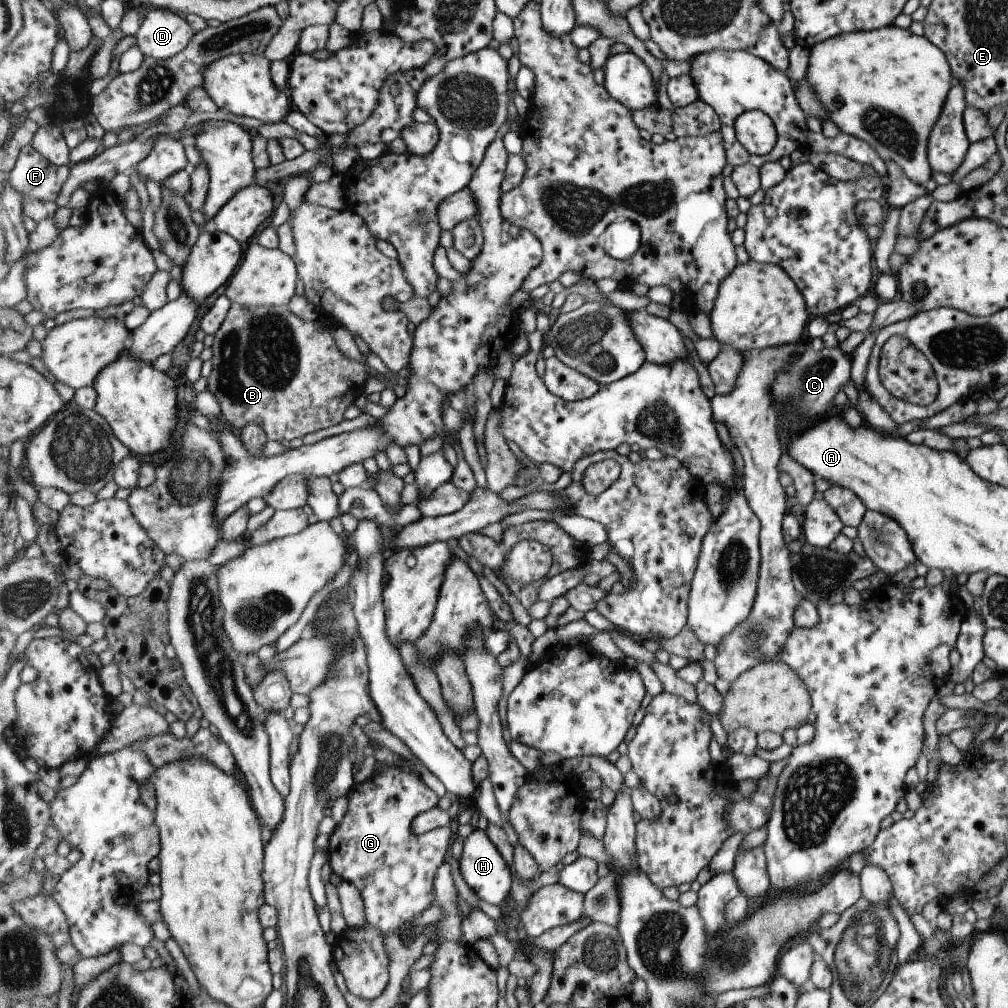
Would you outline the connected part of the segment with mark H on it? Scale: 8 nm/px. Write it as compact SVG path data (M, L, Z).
M475 828L472 833L463 840L463 850L459 859L460 874L465 882L475 890L483 901L498 905L503 904L512 893L514 881L513 867L509 866L504 855L495 846L486 831Z

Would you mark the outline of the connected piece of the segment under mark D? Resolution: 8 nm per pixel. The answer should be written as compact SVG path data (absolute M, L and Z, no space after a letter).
M150 8L145 12L141 30L136 34L144 57L170 59L187 48L196 31L175 11Z

